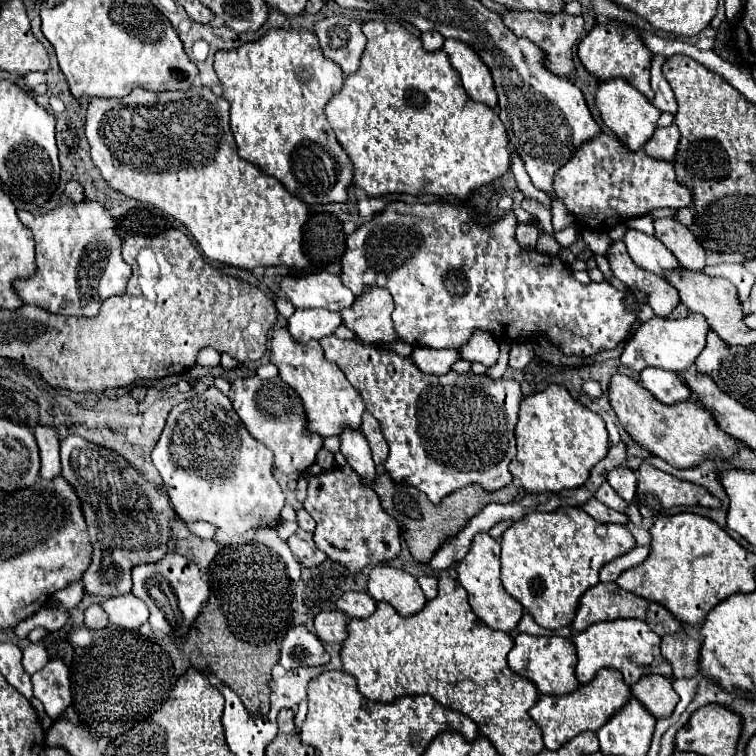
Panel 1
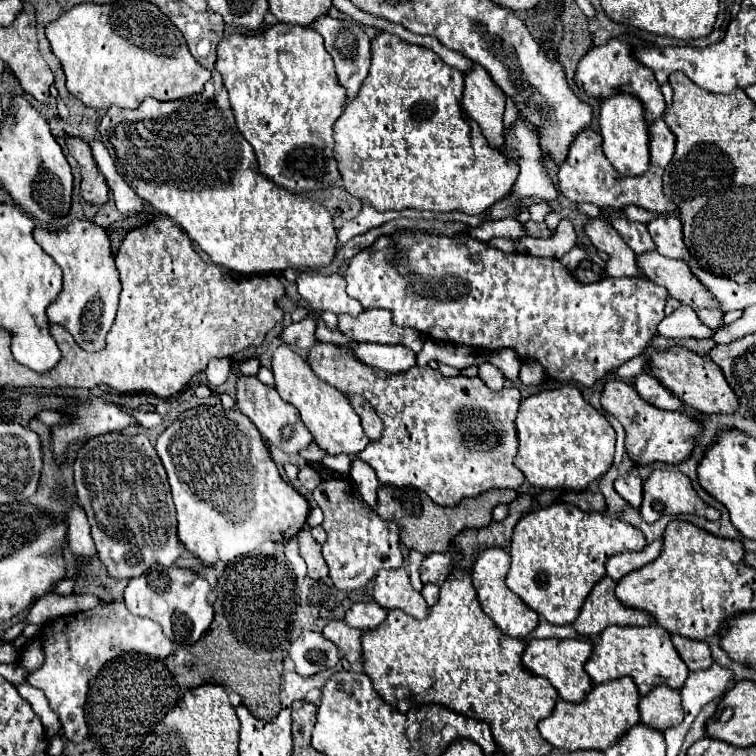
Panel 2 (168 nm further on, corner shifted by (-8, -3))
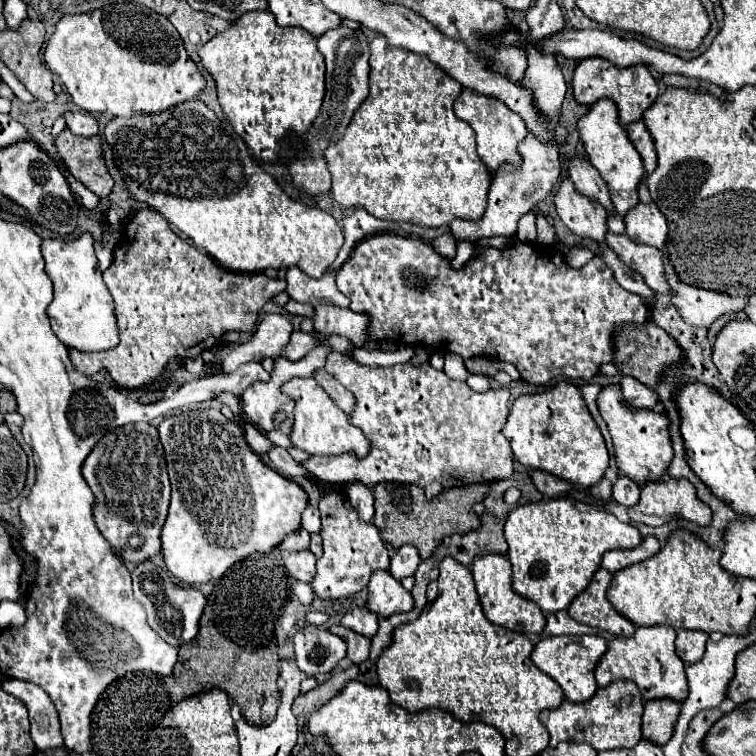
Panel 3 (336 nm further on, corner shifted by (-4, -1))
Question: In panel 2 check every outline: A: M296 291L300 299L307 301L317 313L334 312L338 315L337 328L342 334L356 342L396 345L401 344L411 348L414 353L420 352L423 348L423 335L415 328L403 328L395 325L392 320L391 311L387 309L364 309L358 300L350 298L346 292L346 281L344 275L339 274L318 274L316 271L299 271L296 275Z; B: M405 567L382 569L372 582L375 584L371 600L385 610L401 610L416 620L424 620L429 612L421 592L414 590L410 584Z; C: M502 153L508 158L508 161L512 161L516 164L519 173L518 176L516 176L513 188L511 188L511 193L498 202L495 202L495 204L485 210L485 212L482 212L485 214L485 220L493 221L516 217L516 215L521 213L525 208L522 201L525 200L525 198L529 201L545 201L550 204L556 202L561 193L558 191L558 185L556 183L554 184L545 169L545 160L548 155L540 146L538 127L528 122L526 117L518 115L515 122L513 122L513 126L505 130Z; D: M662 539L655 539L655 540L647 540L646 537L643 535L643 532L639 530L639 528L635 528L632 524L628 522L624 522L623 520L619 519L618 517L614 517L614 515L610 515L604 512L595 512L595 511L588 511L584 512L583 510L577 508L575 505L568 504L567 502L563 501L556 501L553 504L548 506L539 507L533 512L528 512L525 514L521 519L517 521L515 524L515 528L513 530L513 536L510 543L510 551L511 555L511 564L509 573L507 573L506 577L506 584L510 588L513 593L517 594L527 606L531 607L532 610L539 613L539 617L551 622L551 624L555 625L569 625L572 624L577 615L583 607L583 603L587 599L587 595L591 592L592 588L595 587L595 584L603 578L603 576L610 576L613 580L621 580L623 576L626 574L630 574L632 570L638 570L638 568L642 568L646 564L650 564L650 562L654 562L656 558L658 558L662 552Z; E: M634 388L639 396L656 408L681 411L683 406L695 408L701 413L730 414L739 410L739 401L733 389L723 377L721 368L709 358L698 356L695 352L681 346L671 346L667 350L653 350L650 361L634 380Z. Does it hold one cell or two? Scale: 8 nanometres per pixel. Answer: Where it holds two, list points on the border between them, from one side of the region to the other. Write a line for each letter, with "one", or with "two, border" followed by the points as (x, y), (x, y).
A: two, border (363, 308), (355, 316), (347, 313), (340, 313), (338, 315)
B: one
C: one
D: two, border (649, 540), (641, 549), (615, 553), (605, 563), (606, 575)
E: two, border (645, 373), (652, 375), (684, 404)

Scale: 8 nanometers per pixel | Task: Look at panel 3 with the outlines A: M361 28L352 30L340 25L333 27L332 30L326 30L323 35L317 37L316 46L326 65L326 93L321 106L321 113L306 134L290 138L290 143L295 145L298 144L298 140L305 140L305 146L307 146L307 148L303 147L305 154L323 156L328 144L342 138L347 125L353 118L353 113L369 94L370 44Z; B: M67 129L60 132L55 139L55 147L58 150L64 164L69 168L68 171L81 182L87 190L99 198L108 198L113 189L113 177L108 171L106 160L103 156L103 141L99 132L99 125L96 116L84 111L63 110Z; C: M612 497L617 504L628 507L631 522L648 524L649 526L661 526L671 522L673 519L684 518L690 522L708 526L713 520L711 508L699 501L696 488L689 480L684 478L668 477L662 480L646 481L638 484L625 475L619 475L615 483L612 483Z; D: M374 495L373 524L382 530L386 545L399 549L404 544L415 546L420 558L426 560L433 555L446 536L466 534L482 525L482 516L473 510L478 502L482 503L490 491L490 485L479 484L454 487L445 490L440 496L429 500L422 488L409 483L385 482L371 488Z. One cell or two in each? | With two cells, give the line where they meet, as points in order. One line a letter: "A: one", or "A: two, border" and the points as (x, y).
A: one
B: two, border (67, 129), (82, 137), (100, 135)
C: two, border (641, 484), (638, 501), (628, 507)
D: one

